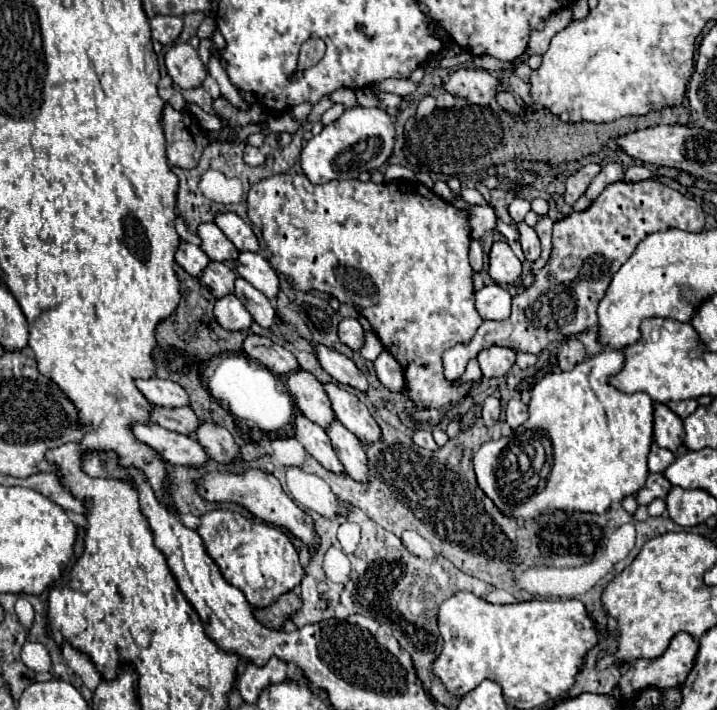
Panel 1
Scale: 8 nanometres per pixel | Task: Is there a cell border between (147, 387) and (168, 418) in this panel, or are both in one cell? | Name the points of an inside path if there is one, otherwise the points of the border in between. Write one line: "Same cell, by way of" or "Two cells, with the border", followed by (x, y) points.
Two cells, with the border (152, 405), (165, 407), (166, 409), (177, 409), (180, 407), (190, 406)

